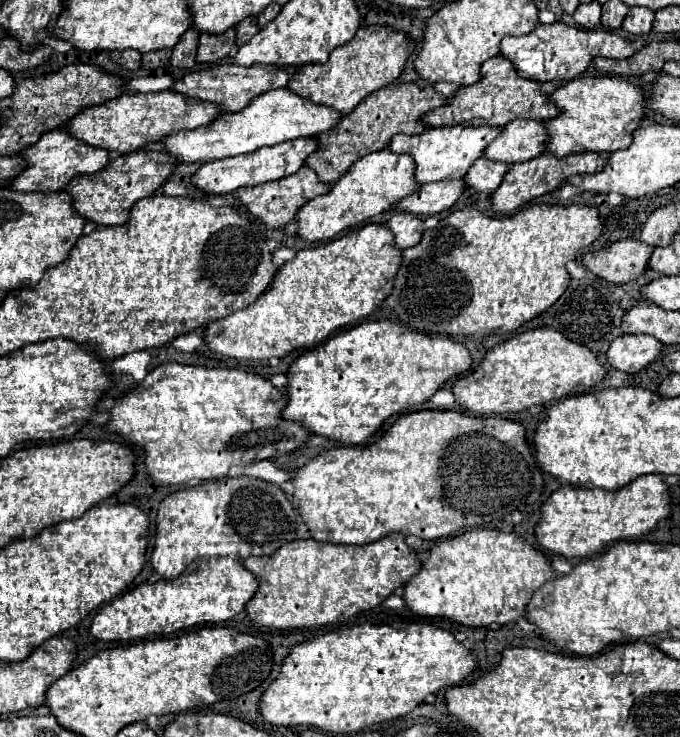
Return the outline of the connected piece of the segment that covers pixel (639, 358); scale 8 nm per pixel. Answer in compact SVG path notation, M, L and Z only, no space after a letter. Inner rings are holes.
M622 335L608 349L608 363L626 373L638 373L642 367L660 359L664 345L652 335Z

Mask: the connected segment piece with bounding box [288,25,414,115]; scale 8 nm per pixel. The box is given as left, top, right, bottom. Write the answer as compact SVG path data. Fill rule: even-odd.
M386 25L360 27L350 43L330 53L330 59L326 63L310 63L300 67L294 79L288 83L288 89L314 103L338 109L342 115L346 115L370 93L394 83L404 71L404 65L412 51L414 43L404 31L396 31Z

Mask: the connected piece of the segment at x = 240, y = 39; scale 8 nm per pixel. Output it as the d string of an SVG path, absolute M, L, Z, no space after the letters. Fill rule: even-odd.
M248 17L244 21L240 21L236 25L236 45L244 45L246 41L250 41L252 35L258 33L258 25L256 25L256 17Z

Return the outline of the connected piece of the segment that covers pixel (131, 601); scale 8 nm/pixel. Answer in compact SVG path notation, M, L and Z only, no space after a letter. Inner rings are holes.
M206 557L198 559L174 579L160 579L154 585L142 583L116 597L98 611L92 621L92 635L104 641L140 641L150 635L170 635L194 625L224 623L234 619L254 597L258 579L240 559Z

